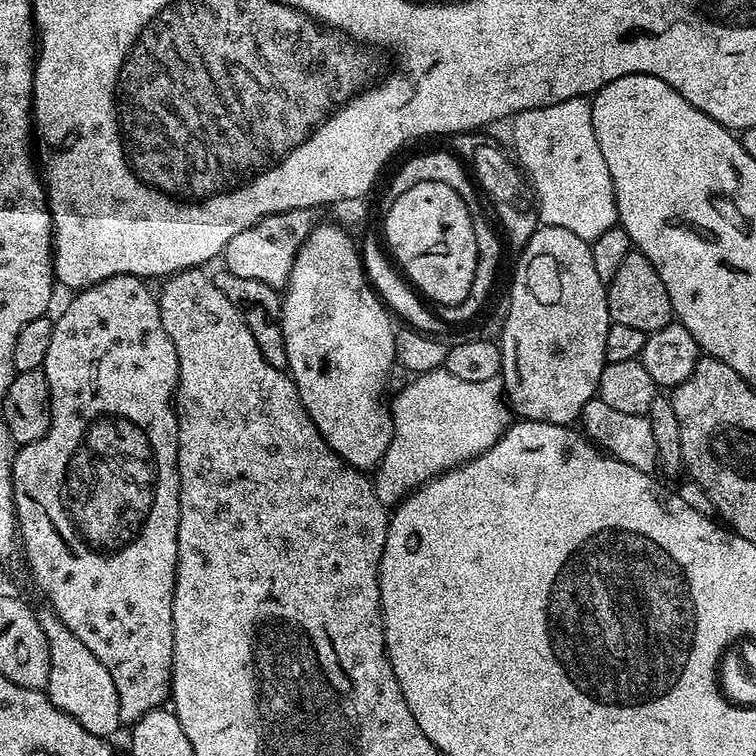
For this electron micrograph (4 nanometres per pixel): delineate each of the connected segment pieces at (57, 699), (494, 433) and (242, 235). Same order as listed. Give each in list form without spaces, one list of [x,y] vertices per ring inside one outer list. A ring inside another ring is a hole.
[[[51,610],[36,612],[38,622],[42,626],[42,634],[46,634],[50,646],[50,678],[46,689],[48,697],[58,710],[62,710],[82,726],[82,730],[90,730],[90,734],[112,738],[122,728],[118,714],[118,690],[114,690],[114,678],[110,678],[110,670],[90,654],[89,648],[57,618]]]
[[[445,367],[409,379],[405,390],[391,397],[390,411],[392,441],[374,472],[376,497],[386,506],[399,504],[427,480],[443,476],[451,468],[490,450],[510,423],[502,379],[462,382]]]
[[[295,208],[254,222],[254,226],[234,234],[234,238],[226,242],[222,253],[223,267],[230,274],[238,274],[238,278],[254,278],[254,282],[266,282],[266,286],[277,290],[287,288],[294,258],[313,228],[317,227],[316,215],[311,208]]]

